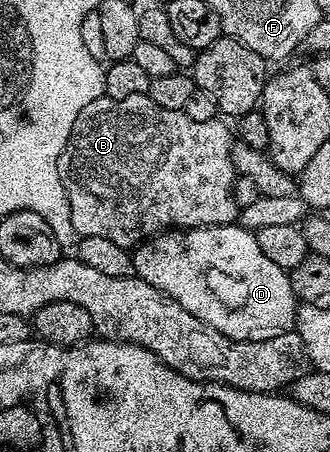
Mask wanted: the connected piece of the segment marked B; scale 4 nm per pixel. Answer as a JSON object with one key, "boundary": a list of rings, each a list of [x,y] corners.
{"boundary":[[[104,96],[95,98],[87,104],[87,108],[83,108],[83,112],[79,112],[79,116],[71,128],[71,136],[67,140],[61,159],[57,162],[57,167],[65,195],[69,201],[71,224],[75,224],[75,235],[82,238],[103,236],[114,244],[133,248],[146,241],[150,236],[156,235],[158,232],[168,231],[170,228],[230,225],[238,217],[239,209],[232,199],[233,181],[235,179],[235,146],[233,148],[233,138],[229,135],[228,128],[221,123],[221,120],[196,122],[180,110],[164,110],[147,96],[142,97],[140,102],[141,110],[136,106],[138,103],[133,100],[122,104]]]}

